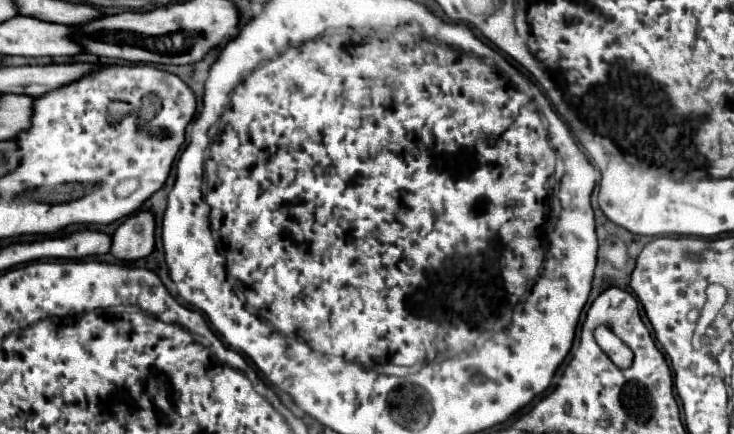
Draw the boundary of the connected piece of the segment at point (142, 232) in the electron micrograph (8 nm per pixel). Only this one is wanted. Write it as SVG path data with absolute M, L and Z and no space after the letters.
M150 210L128 216L112 236L112 256L124 262L146 258L154 250L156 218Z

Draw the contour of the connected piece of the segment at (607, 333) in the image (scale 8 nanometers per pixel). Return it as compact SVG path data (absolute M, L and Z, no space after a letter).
M598 326L594 330L594 338L598 342L598 346L604 350L604 354L618 366L618 368L628 368L634 360L632 350L608 328L608 326Z

